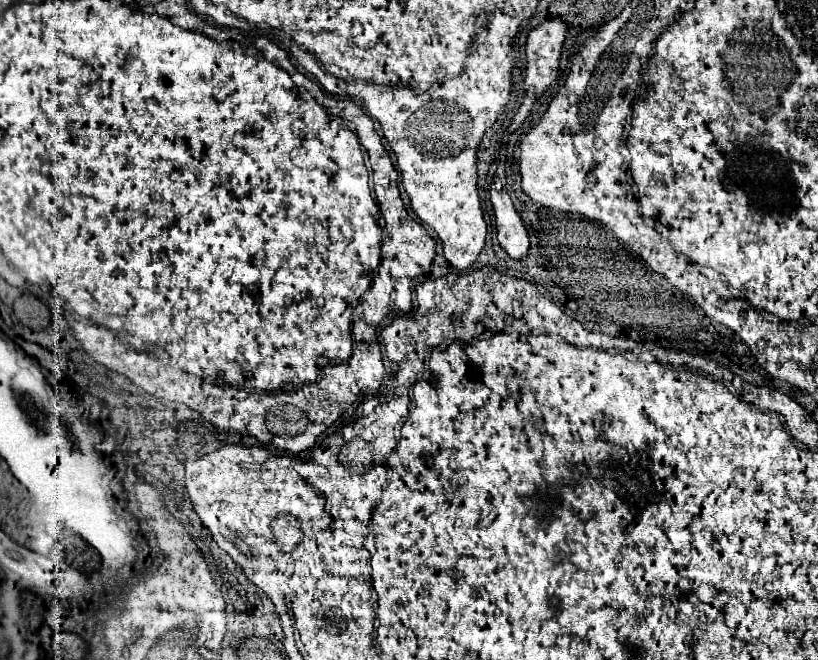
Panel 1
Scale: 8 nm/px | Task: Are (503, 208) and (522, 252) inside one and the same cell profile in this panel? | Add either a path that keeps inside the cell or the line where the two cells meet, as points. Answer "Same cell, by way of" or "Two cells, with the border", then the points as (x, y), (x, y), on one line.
Same cell, by way of (511, 230)

